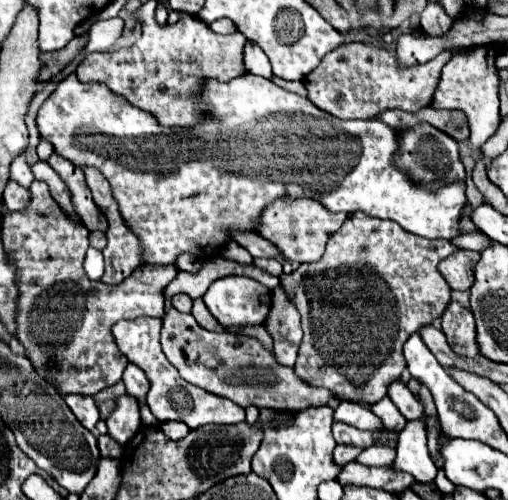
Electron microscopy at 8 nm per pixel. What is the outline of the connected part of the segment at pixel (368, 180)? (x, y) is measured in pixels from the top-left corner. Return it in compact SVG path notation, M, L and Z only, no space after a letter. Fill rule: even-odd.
M246 74L242 78L234 78L230 82L218 82L218 80L208 80L202 88L202 100L208 102L212 106L212 112L216 118L208 116L204 124L200 124L194 130L186 130L186 128L162 128L158 126L158 122L154 122L152 114L146 114L142 110L138 110L136 106L130 106L130 102L118 98L116 94L110 94L110 90L106 90L106 86L102 84L82 84L78 82L78 78L64 78L56 90L52 92L52 96L40 106L38 110L38 132L42 140L48 140L54 146L54 152L60 154L62 158L70 160L74 166L84 168L84 166L92 166L96 170L100 170L104 174L104 178L110 182L114 198L120 204L120 212L124 218L128 218L128 228L134 230L134 234L140 238L143 245L143 261L150 264L175 264L176 256L182 252L190 252L202 260L212 260L220 254L222 246L230 242L230 238L226 238L226 230L228 228L236 228L236 230L254 230L256 222L258 222L258 214L264 210L266 204L270 204L274 198L280 196L288 196L288 198L314 198L318 202L322 202L326 208L330 208L332 212L366 212L374 218L384 218L384 220L394 220L398 222L404 230L422 236L422 238L446 238L452 240L456 238L458 232L458 224L460 224L460 214L462 214L462 206L464 206L464 184L462 182L452 182L440 188L426 188L420 186L416 182L412 182L408 178L406 172L402 172L396 162L394 156L398 154L398 130L386 126L384 122L372 118L372 120L340 120L334 118L322 110L318 110L308 98L302 98L298 94L286 92L282 88L278 88L272 80L266 80L262 76L254 76L254 74ZM196 130L206 130L206 140L202 136L198 136Z

